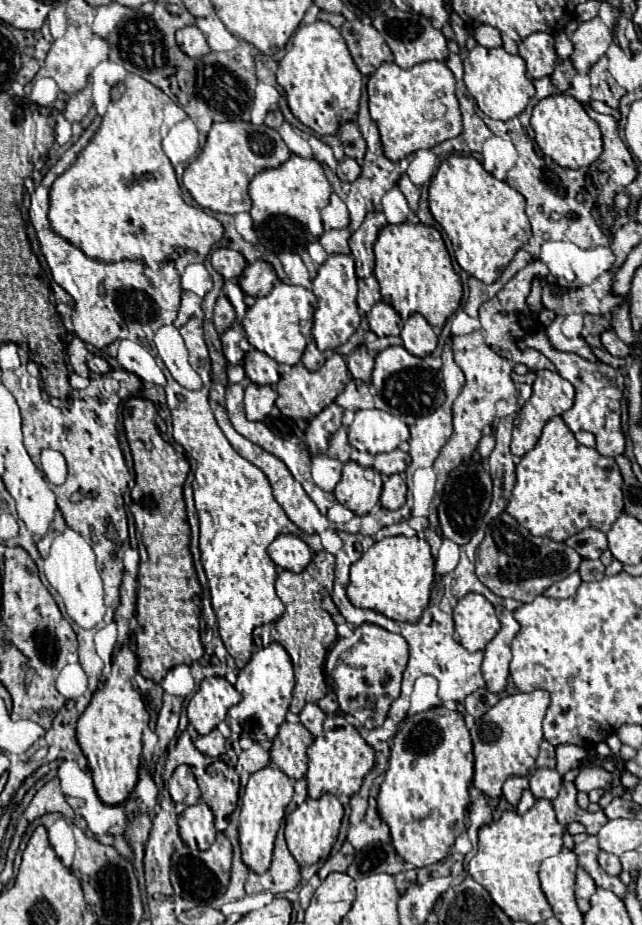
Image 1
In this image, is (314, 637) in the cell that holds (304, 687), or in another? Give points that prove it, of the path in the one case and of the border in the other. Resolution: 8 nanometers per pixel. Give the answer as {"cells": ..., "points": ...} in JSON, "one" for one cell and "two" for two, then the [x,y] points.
{"cells":"one","points":[[303,662]]}

